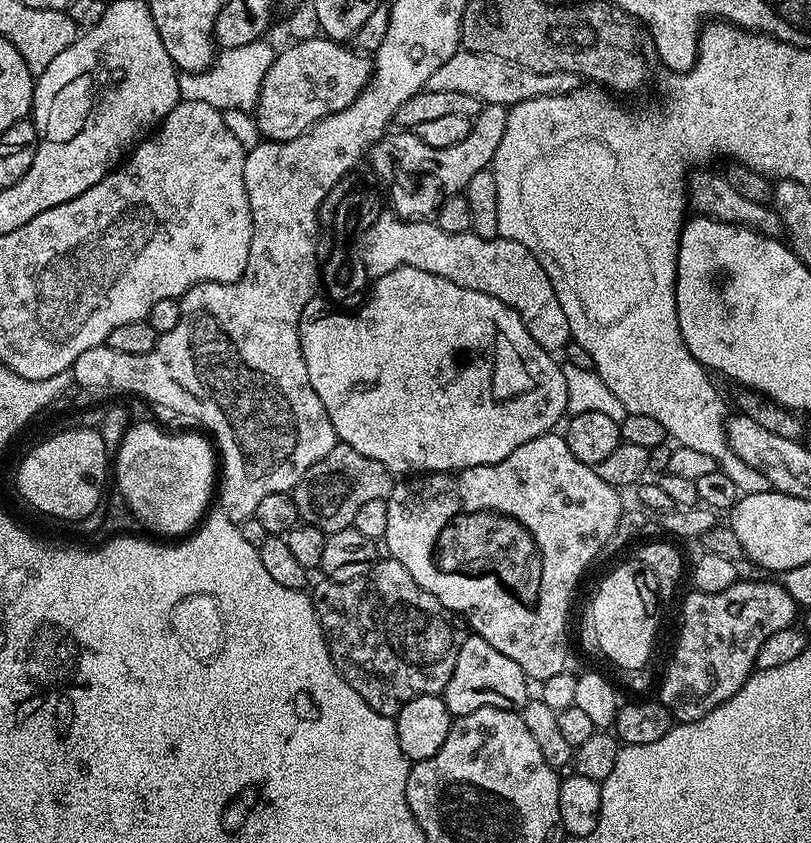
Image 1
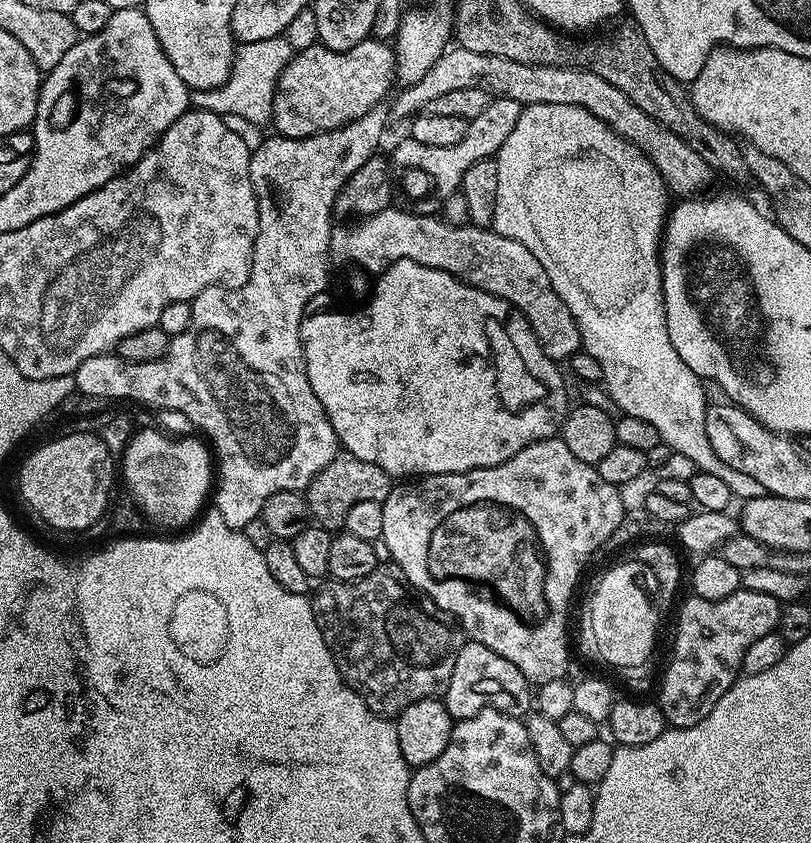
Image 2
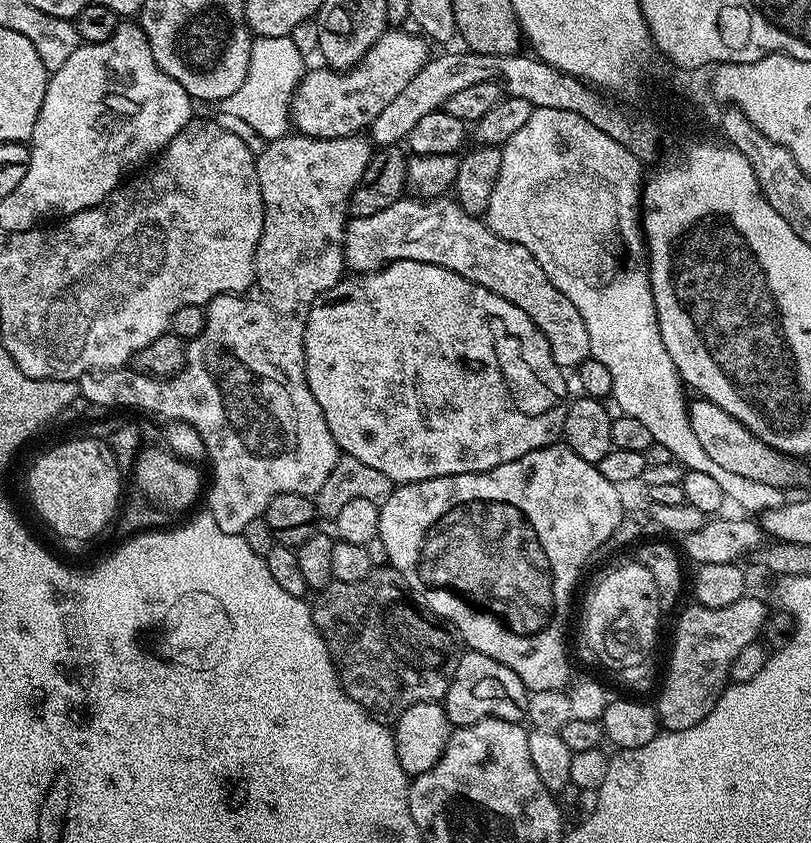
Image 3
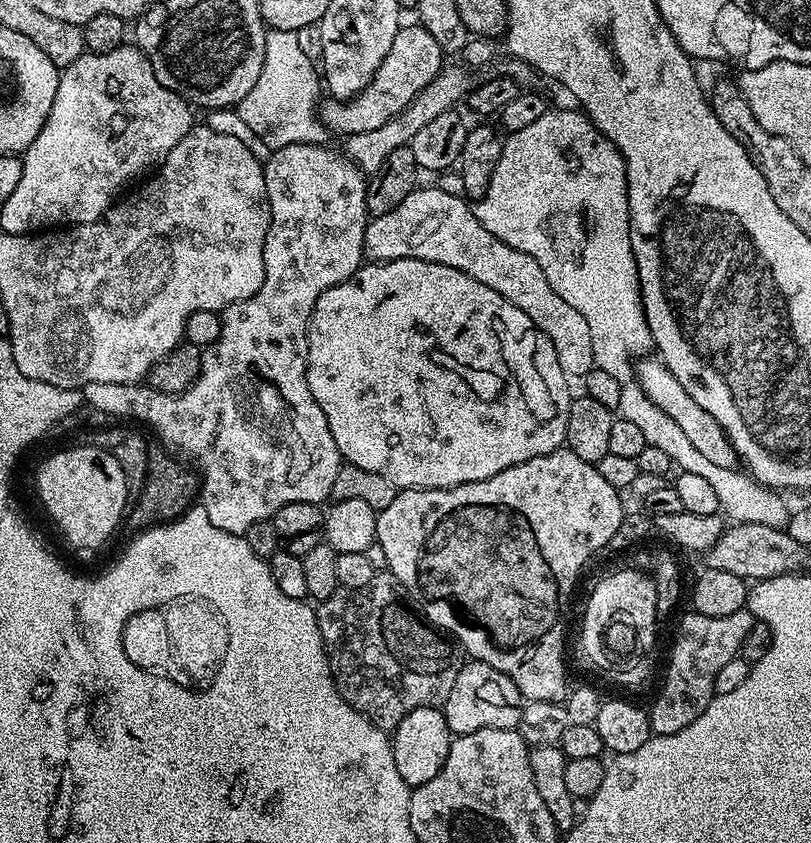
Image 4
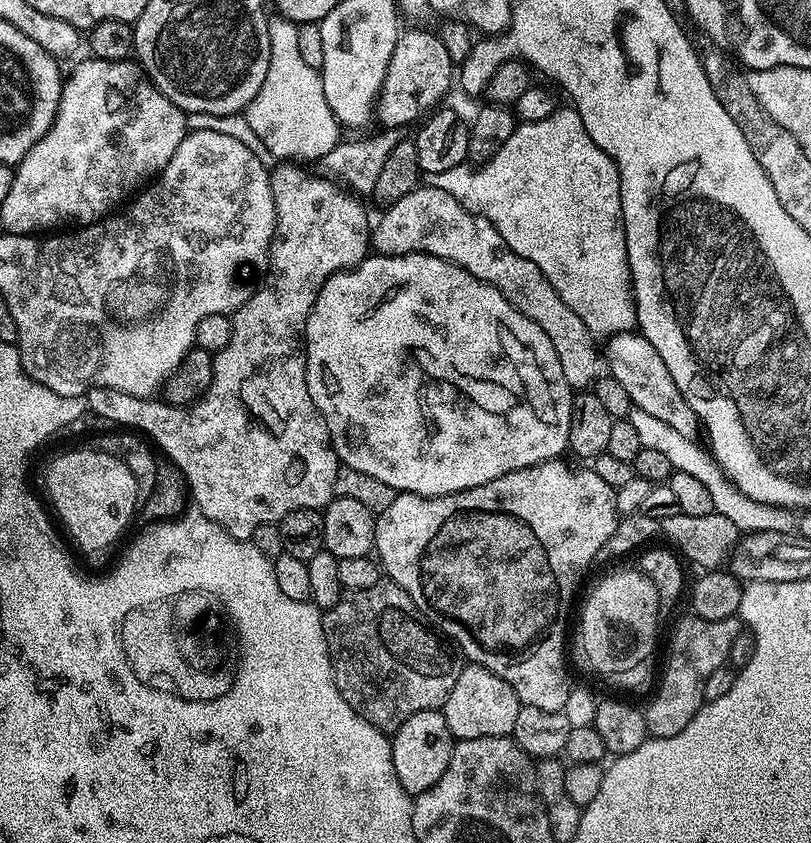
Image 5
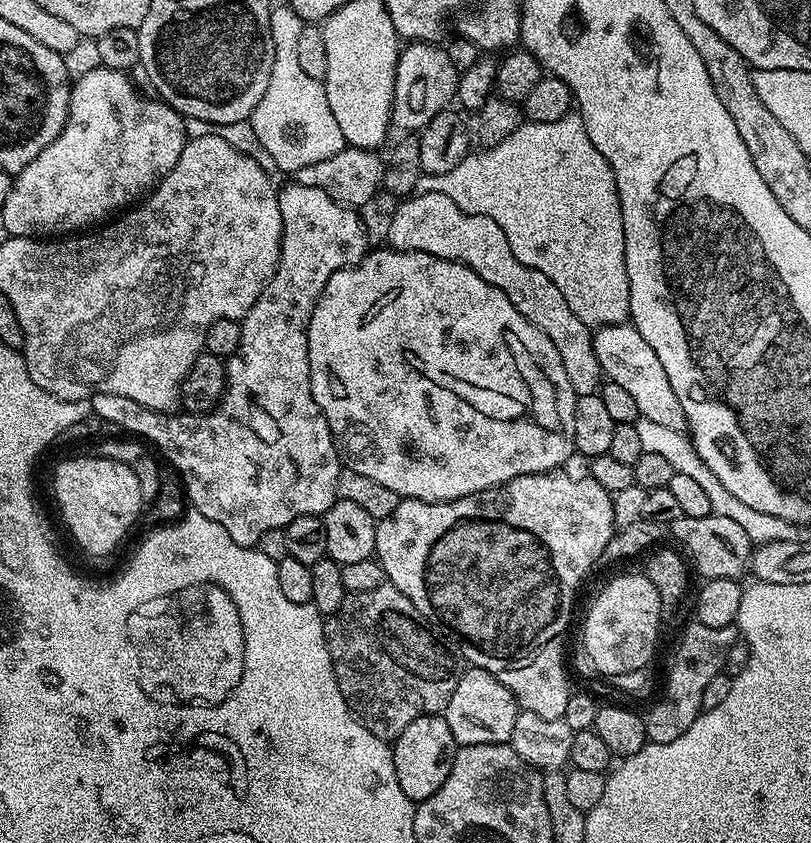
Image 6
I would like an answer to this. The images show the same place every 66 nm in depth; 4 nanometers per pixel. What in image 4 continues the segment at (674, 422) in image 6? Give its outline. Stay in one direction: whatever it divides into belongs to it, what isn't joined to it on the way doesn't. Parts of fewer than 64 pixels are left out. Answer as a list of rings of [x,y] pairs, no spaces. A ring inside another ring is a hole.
[[[641,359],[638,364],[638,383],[640,389],[646,394],[646,398],[650,398],[650,402],[654,402],[658,410],[666,410],[666,414],[670,414],[670,418],[678,422],[678,427],[685,432],[686,438],[690,438],[690,443],[698,449],[698,454],[702,454],[710,462],[715,462],[717,466],[737,467],[736,451],[732,448],[732,443],[728,441],[728,435],[724,433],[722,426],[718,426],[715,418],[706,414],[706,410],[702,410],[702,406],[698,406],[698,402],[694,402],[694,398],[690,398],[686,390],[682,390],[682,382],[678,382],[678,378],[670,374],[663,360]]]

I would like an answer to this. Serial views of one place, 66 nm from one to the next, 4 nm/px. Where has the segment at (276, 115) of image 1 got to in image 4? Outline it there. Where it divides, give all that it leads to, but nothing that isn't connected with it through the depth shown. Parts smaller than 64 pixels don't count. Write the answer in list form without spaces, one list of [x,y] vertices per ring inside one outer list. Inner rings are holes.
[[[419,22],[405,23],[394,34],[394,42],[390,42],[388,53],[378,66],[378,70],[370,78],[370,82],[351,100],[328,98],[319,105],[318,115],[329,133],[347,138],[354,134],[362,134],[370,130],[378,130],[390,122],[392,116],[397,116],[415,96],[445,67],[446,54],[434,42],[430,30],[426,30]],[[325,103],[325,104],[324,104]]]

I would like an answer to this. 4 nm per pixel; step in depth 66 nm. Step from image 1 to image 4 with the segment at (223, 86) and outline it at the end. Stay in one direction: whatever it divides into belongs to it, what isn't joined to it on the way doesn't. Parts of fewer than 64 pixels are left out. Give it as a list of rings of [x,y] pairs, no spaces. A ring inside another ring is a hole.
[[[274,28],[265,31],[264,37],[266,54],[262,74],[258,74],[258,82],[254,82],[250,94],[235,105],[234,112],[268,150],[295,144],[324,144],[330,133],[318,115],[322,76],[317,65],[301,51],[295,32]]]

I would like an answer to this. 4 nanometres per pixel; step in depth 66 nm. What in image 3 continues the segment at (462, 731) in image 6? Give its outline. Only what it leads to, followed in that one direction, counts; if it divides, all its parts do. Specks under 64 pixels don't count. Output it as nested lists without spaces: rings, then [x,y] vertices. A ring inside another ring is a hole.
[[[468,650],[461,655],[450,690],[442,703],[453,726],[473,724],[491,716],[520,722],[527,717],[529,695],[528,687],[514,670],[510,670],[510,666],[502,666],[502,662],[494,662],[494,658],[486,654]]]

